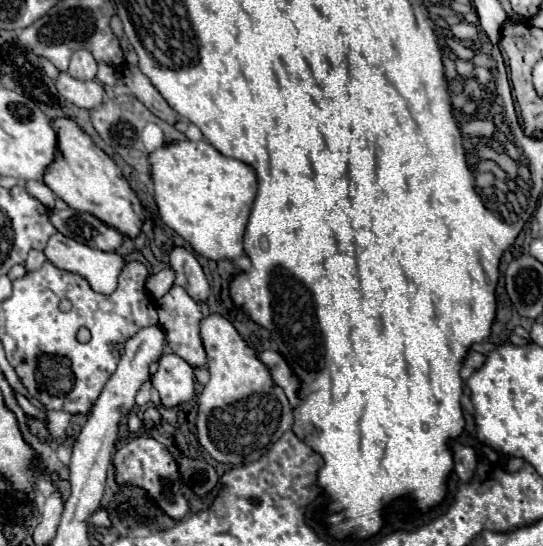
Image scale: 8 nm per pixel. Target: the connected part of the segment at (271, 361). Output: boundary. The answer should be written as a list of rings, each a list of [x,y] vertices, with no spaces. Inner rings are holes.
[[[270,350],[260,352],[260,360],[262,360],[262,364],[270,370],[270,376],[272,376],[274,384],[276,384],[276,386],[280,386],[280,388],[286,392],[286,396],[288,396],[288,400],[290,400],[290,404],[292,404],[292,406],[296,406],[296,404],[300,402],[300,400],[298,400],[298,396],[296,396],[298,380],[292,376],[292,370],[288,368],[286,360],[284,360],[278,352],[270,352]]]

